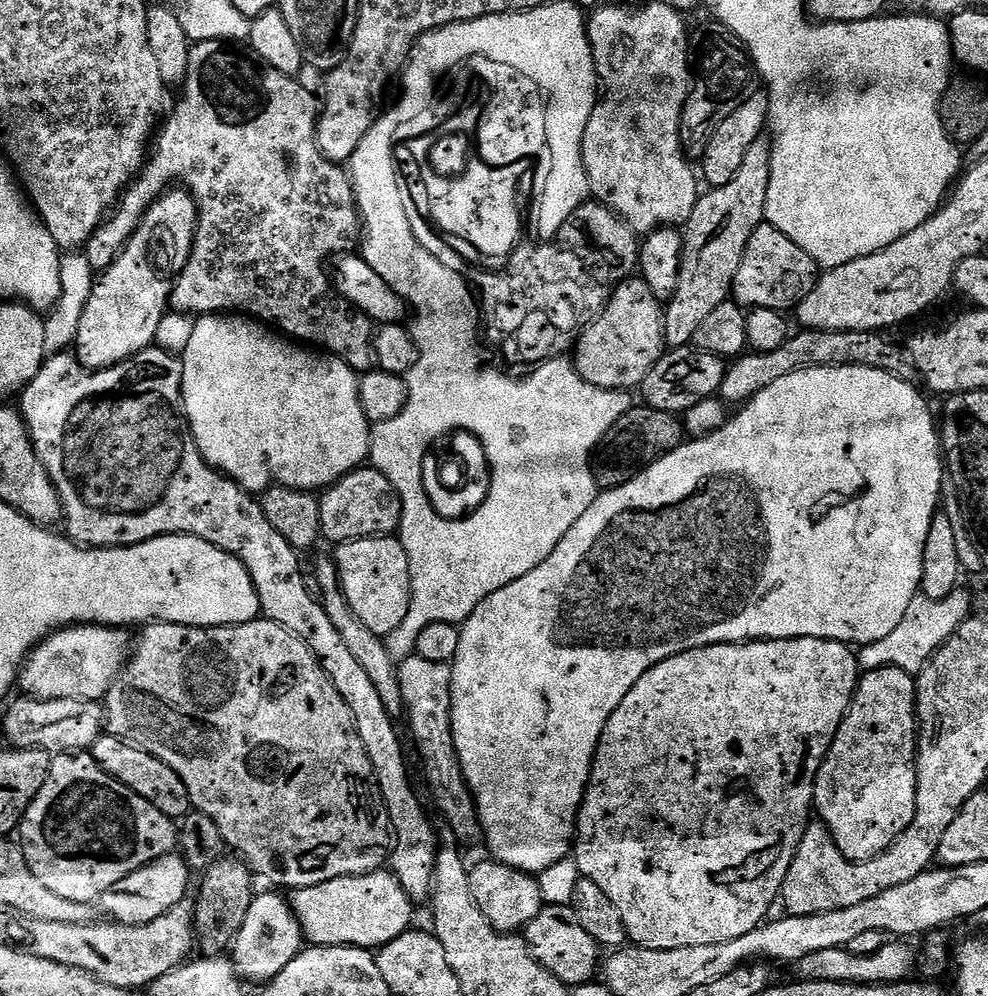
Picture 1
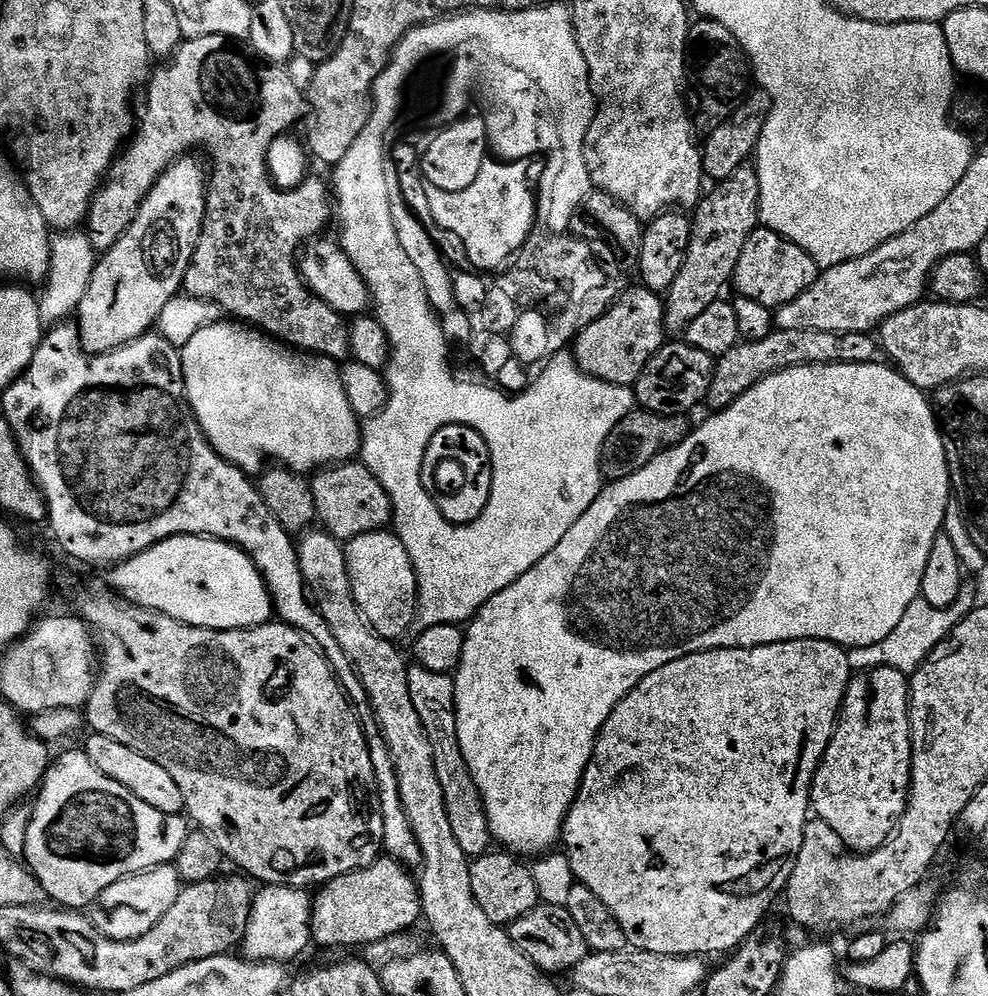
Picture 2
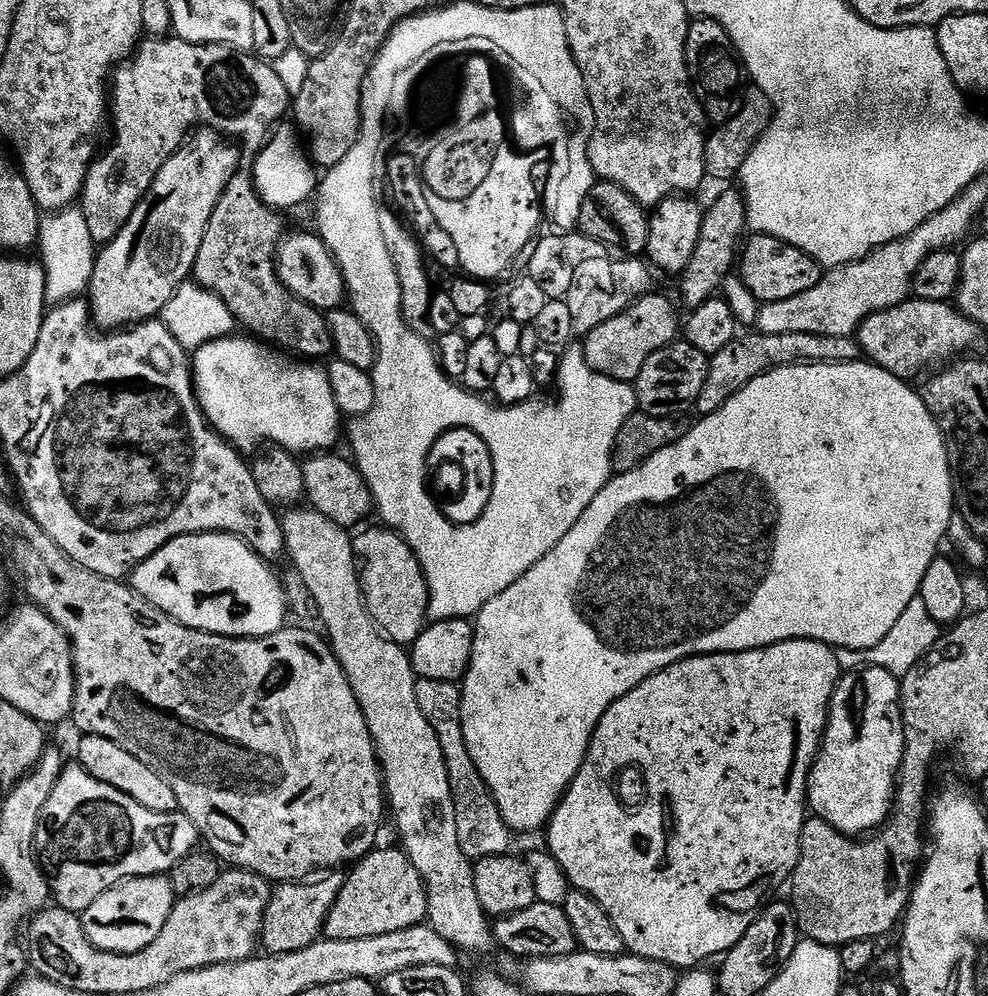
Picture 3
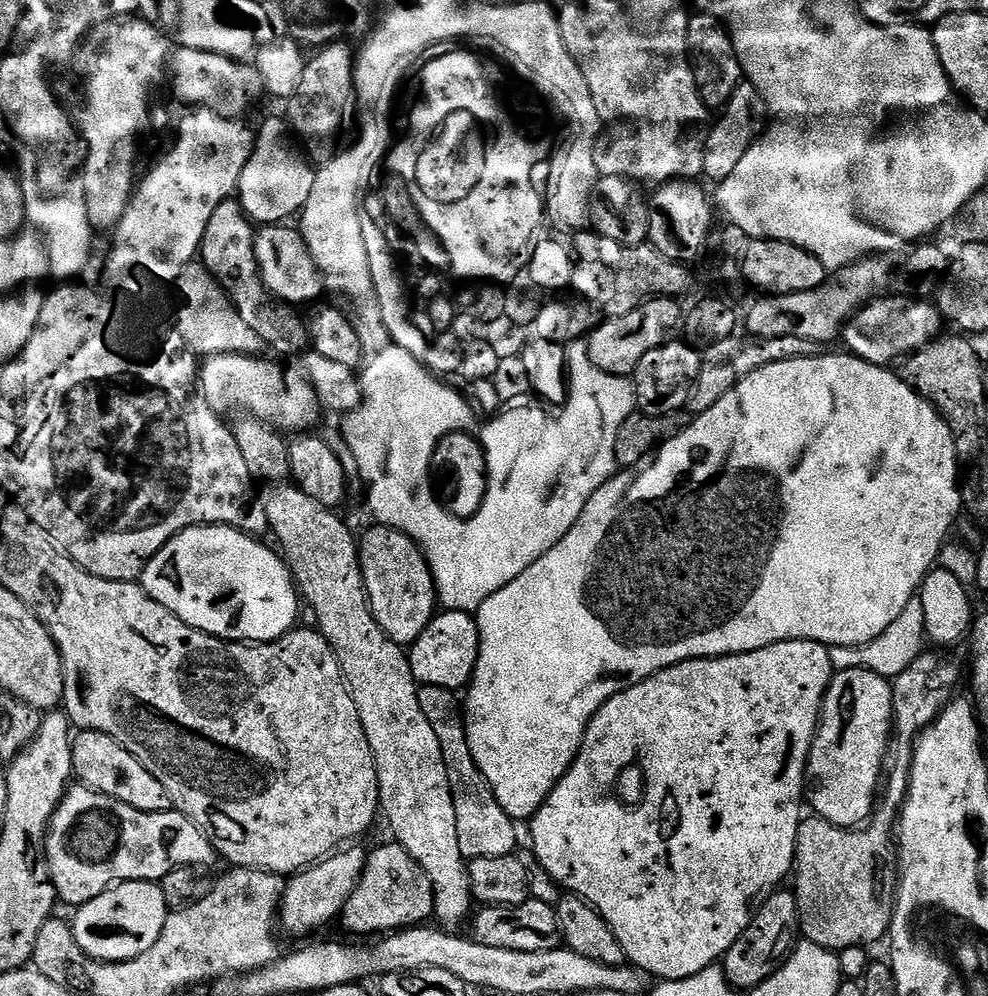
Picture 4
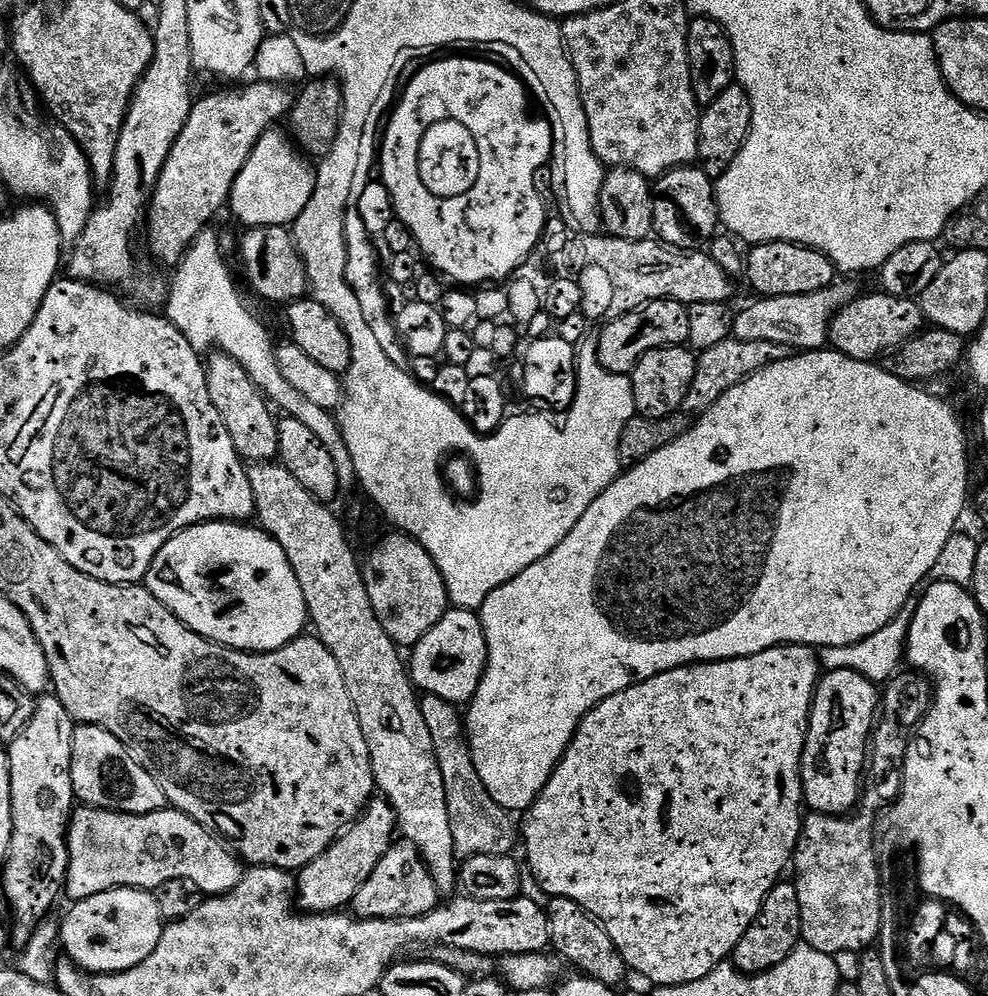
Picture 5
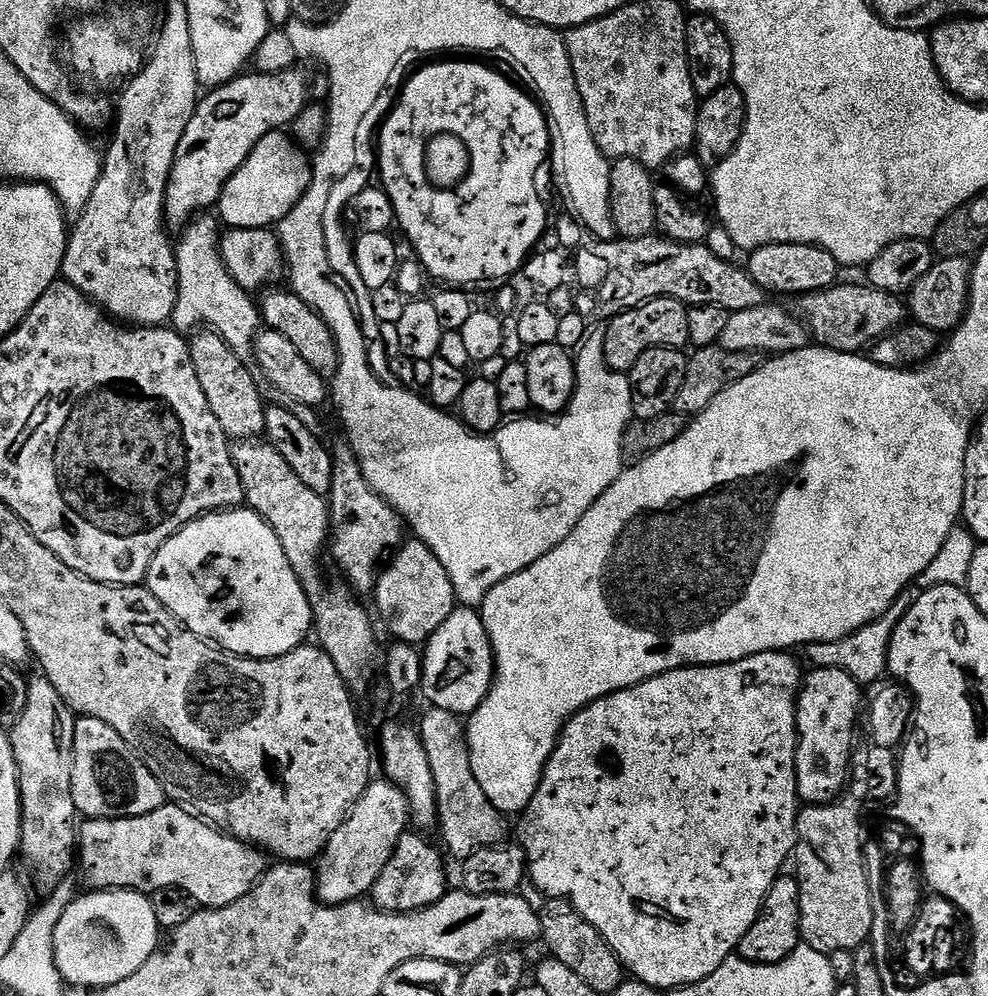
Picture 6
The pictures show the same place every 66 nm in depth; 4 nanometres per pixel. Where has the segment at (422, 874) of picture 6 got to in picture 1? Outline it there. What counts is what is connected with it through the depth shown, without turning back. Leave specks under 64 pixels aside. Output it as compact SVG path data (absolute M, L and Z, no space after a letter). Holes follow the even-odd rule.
M388 870L361 876L330 878L330 882L318 882L318 886L291 889L290 903L292 913L300 923L300 931L305 941L318 948L342 946L343 948L379 950L384 945L394 942L394 938L398 938L403 932L409 931L413 927L413 902L406 894L406 890L402 890L402 882L398 882L398 878Z

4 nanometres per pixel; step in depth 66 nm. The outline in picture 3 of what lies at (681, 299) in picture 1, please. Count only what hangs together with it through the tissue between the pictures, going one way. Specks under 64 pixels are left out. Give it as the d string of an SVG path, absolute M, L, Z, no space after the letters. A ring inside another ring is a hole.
M739 191L724 192L712 205L707 205L702 222L702 234L698 238L698 250L690 258L690 266L679 277L680 296L684 299L685 309L702 306L702 302L713 299L721 291L721 284L727 276L733 275L738 260L736 239L746 232L744 219L744 198Z

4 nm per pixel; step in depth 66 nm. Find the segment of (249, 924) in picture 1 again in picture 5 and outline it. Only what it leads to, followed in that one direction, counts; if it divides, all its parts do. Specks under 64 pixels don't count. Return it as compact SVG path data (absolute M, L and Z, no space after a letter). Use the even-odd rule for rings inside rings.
M372 799L363 816L351 828L341 834L321 856L314 858L314 862L299 869L296 882L299 907L308 914L327 914L347 909L354 894L362 890L362 882L374 874L374 866L378 866L378 862L382 862L384 855L391 850L397 832L396 811L387 800Z

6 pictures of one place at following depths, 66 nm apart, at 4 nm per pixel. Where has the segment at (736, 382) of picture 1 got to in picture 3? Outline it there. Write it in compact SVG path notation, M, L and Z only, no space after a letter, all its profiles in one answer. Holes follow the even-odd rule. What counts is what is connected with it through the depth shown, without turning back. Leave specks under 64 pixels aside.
M756 332L752 336L737 335L718 354L714 354L708 361L706 386L702 386L702 394L698 394L694 408L700 416L709 416L738 390L742 390L754 378L766 374L771 368L785 368L791 364L855 364L861 359L859 343L852 336L819 336L818 334L762 334Z

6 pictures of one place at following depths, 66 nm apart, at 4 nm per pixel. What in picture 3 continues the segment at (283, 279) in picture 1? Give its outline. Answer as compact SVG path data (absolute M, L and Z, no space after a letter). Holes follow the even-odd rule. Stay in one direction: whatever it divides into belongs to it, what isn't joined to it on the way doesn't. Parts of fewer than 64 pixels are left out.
M179 38L145 39L143 43L139 45L134 59L129 58L125 60L123 64L115 69L114 75L111 77L110 116L114 121L114 128L116 124L116 137L113 138L112 145L110 145L105 152L103 149L103 151L93 159L92 164L89 165L88 173L84 178L84 189L80 192L78 206L86 218L86 227L90 230L90 238L92 241L98 246L109 244L122 230L122 226L126 226L126 222L130 222L130 214L134 214L138 202L150 190L150 186L154 182L158 170L162 170L164 163L180 149L181 144L183 144L185 140L189 139L190 133L193 131L192 124L200 124L196 126L203 126L205 129L219 132L221 137L224 138L232 138L228 136L245 136L248 140L260 140L259 142L267 141L273 129L281 123L279 120L283 118L284 111L286 111L287 108L289 111L290 108L290 92L288 96L288 88L284 85L283 78L272 68L275 67L273 67L269 61L261 60L260 57L255 54L238 52L235 48L227 48L225 44L191 44ZM237 171L228 181L222 196L218 198L218 204L214 206L214 214L210 214L210 222L206 226L202 246L198 246L198 258L196 265L192 267L192 276L201 288L210 290L215 296L222 298L230 314L236 318L237 325L241 329L249 328L244 330L251 333L253 337L300 358L324 356L327 352L333 351L332 335L328 329L325 313L288 292L276 272L276 249L282 239L280 216L279 211L261 202L251 175L247 171Z

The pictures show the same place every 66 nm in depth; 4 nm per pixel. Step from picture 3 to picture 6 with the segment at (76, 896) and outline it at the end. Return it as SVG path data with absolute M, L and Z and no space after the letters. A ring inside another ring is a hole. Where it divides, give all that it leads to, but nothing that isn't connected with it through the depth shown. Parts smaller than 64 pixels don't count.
M165 806L154 810L145 816L127 816L121 820L93 820L85 819L78 828L78 864L84 867L82 876L85 881L92 883L91 887L96 890L131 890L134 892L143 892L151 894L162 890L163 888L180 888L183 892L189 892L196 899L200 908L221 908L222 906L230 906L230 902L238 902L238 898L242 898L255 886L260 877L266 871L266 856L261 849L252 846L249 847L245 841L236 839L235 836L228 835L227 831L221 830L208 823L207 820L193 814L189 809L183 806Z

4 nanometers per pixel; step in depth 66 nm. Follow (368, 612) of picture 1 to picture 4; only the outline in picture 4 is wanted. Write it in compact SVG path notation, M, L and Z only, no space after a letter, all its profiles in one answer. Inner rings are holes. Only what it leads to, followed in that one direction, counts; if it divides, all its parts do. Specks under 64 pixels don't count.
M372 526L358 540L360 569L368 601L378 626L395 644L411 646L438 612L436 583L422 550L406 534L393 528Z

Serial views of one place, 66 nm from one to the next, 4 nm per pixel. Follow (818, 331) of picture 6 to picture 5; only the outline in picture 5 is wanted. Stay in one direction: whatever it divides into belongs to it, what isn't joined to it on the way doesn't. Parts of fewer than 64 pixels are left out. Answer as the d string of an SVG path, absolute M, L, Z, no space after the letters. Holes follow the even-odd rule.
M883 290L875 291L869 296L857 295L832 320L828 338L835 351L843 352L855 360L872 362L877 359L879 352L891 353L921 331L922 315L920 305L915 299L889 296Z

